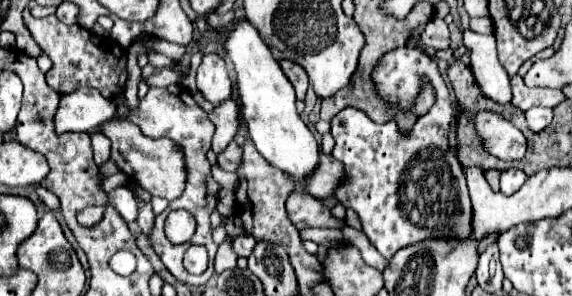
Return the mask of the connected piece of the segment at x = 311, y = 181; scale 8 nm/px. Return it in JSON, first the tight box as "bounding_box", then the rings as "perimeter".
{"bounding_box":[304,156,344,200],"perimeter":[[[320,156],[320,166],[316,168],[316,172],[308,178],[308,184],[304,184],[304,190],[312,196],[316,196],[318,200],[334,196],[336,188],[342,184],[344,180],[344,164],[340,164],[336,158],[328,156]]]}

